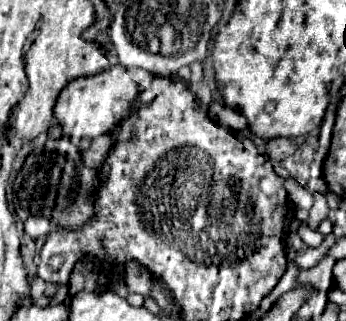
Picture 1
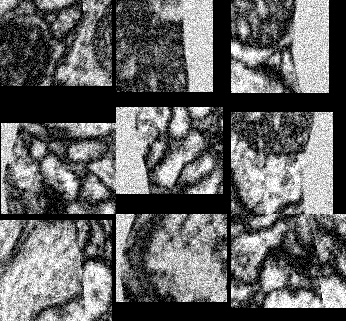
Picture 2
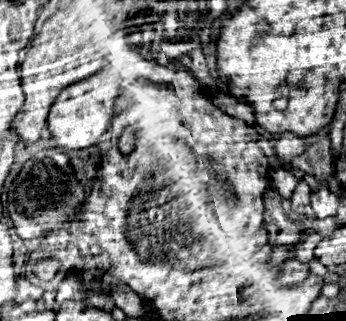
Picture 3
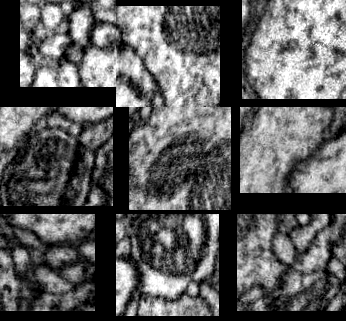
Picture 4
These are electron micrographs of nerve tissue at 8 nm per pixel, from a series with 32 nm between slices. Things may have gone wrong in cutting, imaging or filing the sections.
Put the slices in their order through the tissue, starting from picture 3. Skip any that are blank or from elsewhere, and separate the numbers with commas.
3, 1, 2, 4

